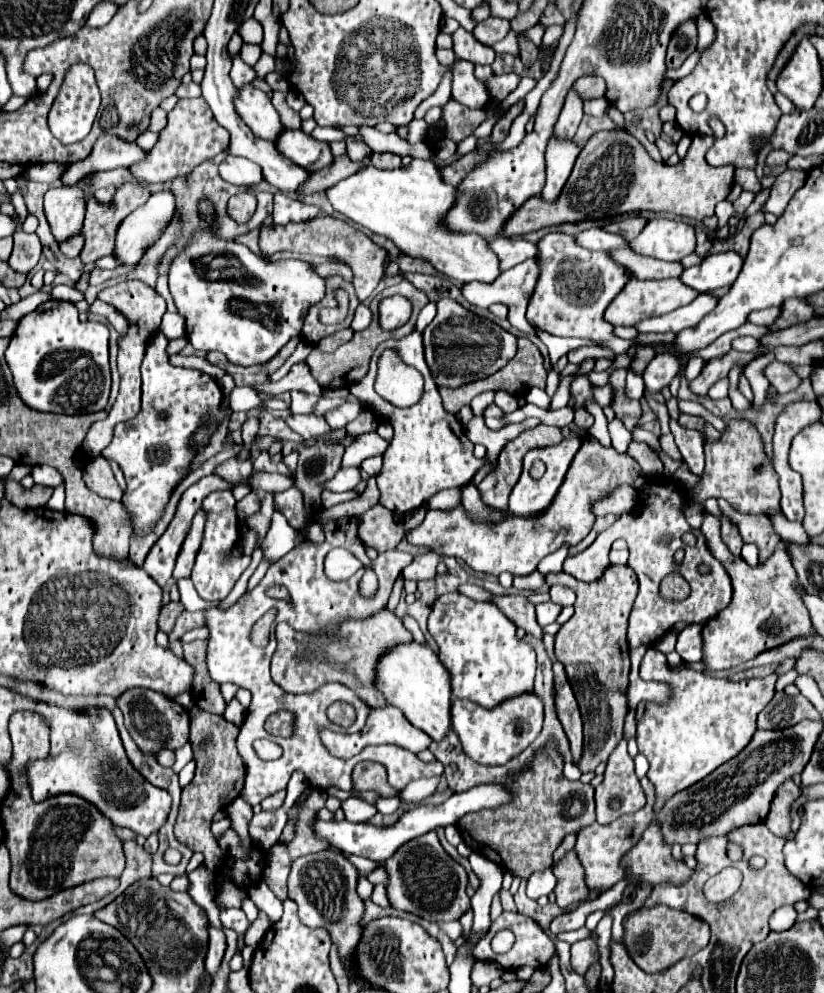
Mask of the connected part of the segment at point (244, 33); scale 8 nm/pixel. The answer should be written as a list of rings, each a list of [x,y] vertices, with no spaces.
[[[256,18],[244,20],[242,26],[238,28],[238,32],[244,38],[244,42],[256,42],[256,44],[262,42],[262,24]]]

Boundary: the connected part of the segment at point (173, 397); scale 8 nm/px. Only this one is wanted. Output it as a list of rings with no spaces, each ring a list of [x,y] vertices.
[[[161,331],[150,339],[140,368],[141,390],[144,390],[142,410],[132,420],[116,424],[110,446],[102,450],[102,456],[114,460],[124,472],[128,488],[122,502],[132,514],[134,530],[142,532],[148,532],[150,526],[162,516],[172,490],[184,478],[188,464],[194,458],[188,442],[190,436],[196,432],[200,418],[206,412],[210,412],[218,422],[230,416],[230,410],[220,410],[222,390],[210,374],[194,368],[176,368],[169,363],[166,353],[168,342]]]

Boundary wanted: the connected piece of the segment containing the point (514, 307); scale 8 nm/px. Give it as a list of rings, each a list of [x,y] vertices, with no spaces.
[[[526,260],[506,272],[502,272],[494,282],[468,282],[464,284],[462,288],[462,296],[472,304],[472,306],[478,306],[478,308],[488,308],[492,306],[494,302],[502,302],[508,306],[510,310],[510,316],[508,316],[508,322],[524,332],[524,334],[536,334],[536,330],[530,326],[530,322],[526,320],[526,306],[528,306],[528,294],[532,294],[534,286],[536,286],[536,278],[538,278],[538,266],[536,266],[536,260]]]

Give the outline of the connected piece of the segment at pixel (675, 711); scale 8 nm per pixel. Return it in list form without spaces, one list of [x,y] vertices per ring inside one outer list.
[[[652,646],[640,664],[642,680],[666,680],[674,688],[674,700],[666,708],[642,704],[636,708],[636,744],[650,762],[648,778],[656,786],[658,808],[680,790],[706,778],[718,766],[740,754],[756,732],[756,716],[774,696],[777,674],[766,678],[746,678],[740,682],[720,680],[694,668],[672,670],[666,658]]]

